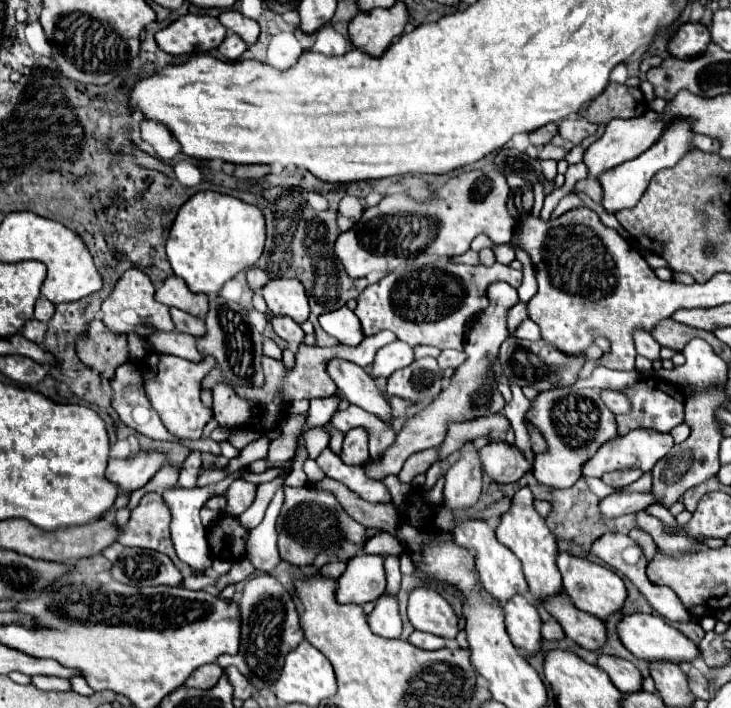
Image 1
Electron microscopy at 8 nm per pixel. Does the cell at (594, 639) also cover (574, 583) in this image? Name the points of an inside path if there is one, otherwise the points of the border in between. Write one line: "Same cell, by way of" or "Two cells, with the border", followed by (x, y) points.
Two cells, with the border (564, 592), (568, 595), (568, 598), (575, 604), (575, 607), (577, 609), (585, 611), (585, 613), (594, 615), (596, 618), (604, 620)

